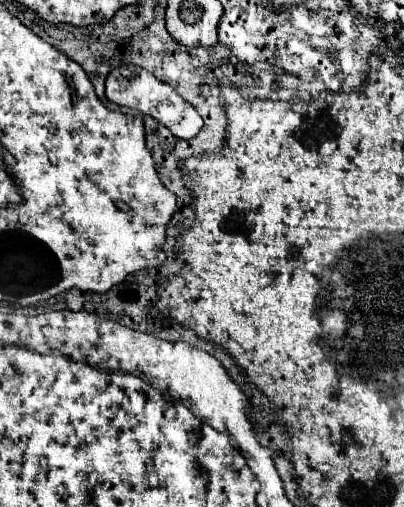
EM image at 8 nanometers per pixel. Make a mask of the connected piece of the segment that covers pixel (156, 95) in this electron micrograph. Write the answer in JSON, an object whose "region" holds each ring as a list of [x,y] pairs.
{"region":[[[121,65],[121,67],[111,69],[111,73],[107,75],[105,97],[109,101],[117,103],[117,105],[125,105],[125,107],[137,109],[137,111],[141,111],[145,115],[151,115],[155,121],[159,121],[161,125],[165,125],[179,139],[191,139],[203,127],[203,119],[195,111],[195,107],[189,105],[173,87],[169,87],[163,81],[159,81],[157,77],[153,77],[151,73],[147,73],[143,67]]]}

